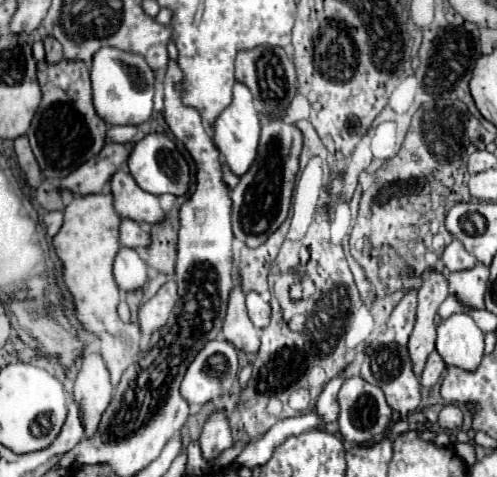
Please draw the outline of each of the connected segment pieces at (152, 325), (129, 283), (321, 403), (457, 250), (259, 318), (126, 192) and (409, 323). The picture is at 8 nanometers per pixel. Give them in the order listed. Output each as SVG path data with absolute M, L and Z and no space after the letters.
M169 279L141 309L139 309L139 325L143 335L151 335L161 329L177 301L177 283Z
M121 247L119 253L115 255L115 265L113 265L113 275L123 291L135 291L147 283L147 265L145 261L137 255L135 249Z
M337 375L335 379L331 379L325 385L325 389L321 391L321 395L319 395L317 403L315 403L315 409L313 411L319 415L319 419L323 423L337 421L337 391L339 391L339 387L341 387L343 381L345 381L343 375Z
M453 239L447 245L441 259L449 271L465 271L465 269L471 269L477 265L477 259L473 259L473 255L469 255L465 251L465 247L461 247L461 243L457 243L457 239Z
M247 293L247 311L255 327L267 327L271 319L271 305L259 297L259 293Z
M121 165L117 173L113 173L111 181L111 195L115 211L121 217L133 219L133 221L145 221L149 225L159 223L165 217L165 211L159 205L159 199L147 191L143 191L133 177L129 175L127 167Z
M411 289L389 317L389 327L395 331L395 341L399 345L407 345L409 341L409 335L415 325L415 309L417 309L417 291Z

